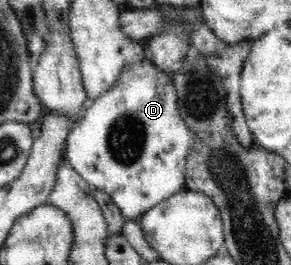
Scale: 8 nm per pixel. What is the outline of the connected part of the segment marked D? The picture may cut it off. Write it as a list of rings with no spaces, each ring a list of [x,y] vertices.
[[[148,54],[125,69],[111,90],[94,99],[84,118],[76,122],[69,133],[64,150],[65,163],[72,165],[95,190],[108,194],[121,208],[126,220],[138,219],[156,204],[184,189],[186,159],[197,138],[179,115],[177,103],[174,74],[168,75],[156,68]]]

